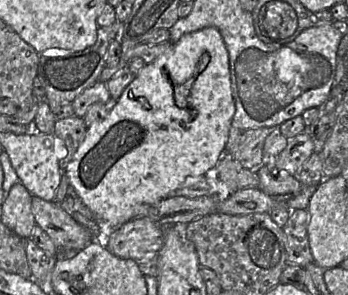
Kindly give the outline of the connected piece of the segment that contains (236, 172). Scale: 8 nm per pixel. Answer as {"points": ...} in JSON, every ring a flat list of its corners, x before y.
{"points":[[223,153,218,163,205,174,206,181,210,186,210,194,217,197,218,204,227,199,231,194,240,189,258,188,259,177,253,170,243,168,233,156]]}

